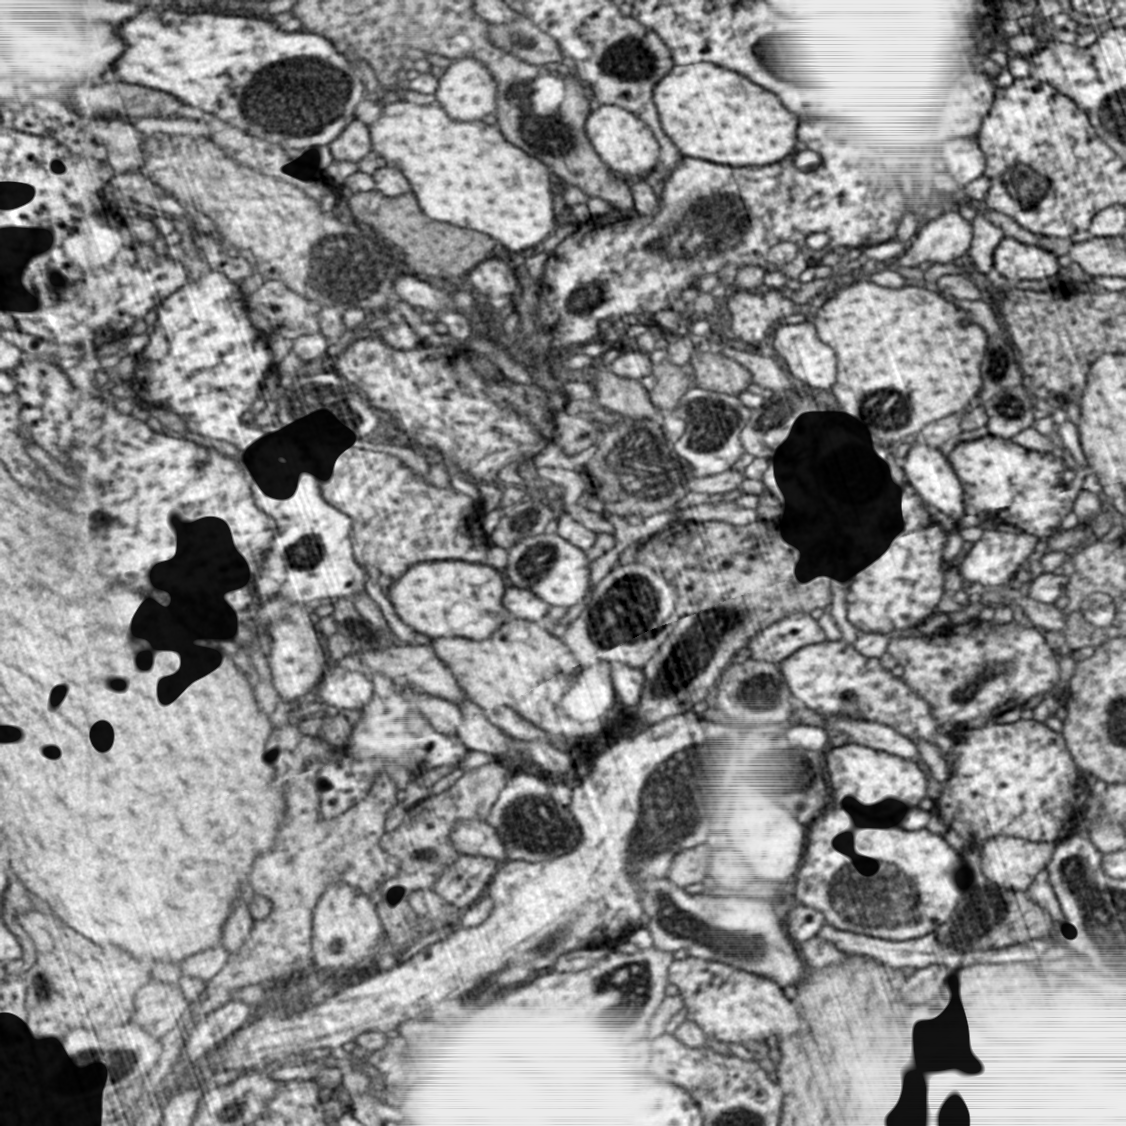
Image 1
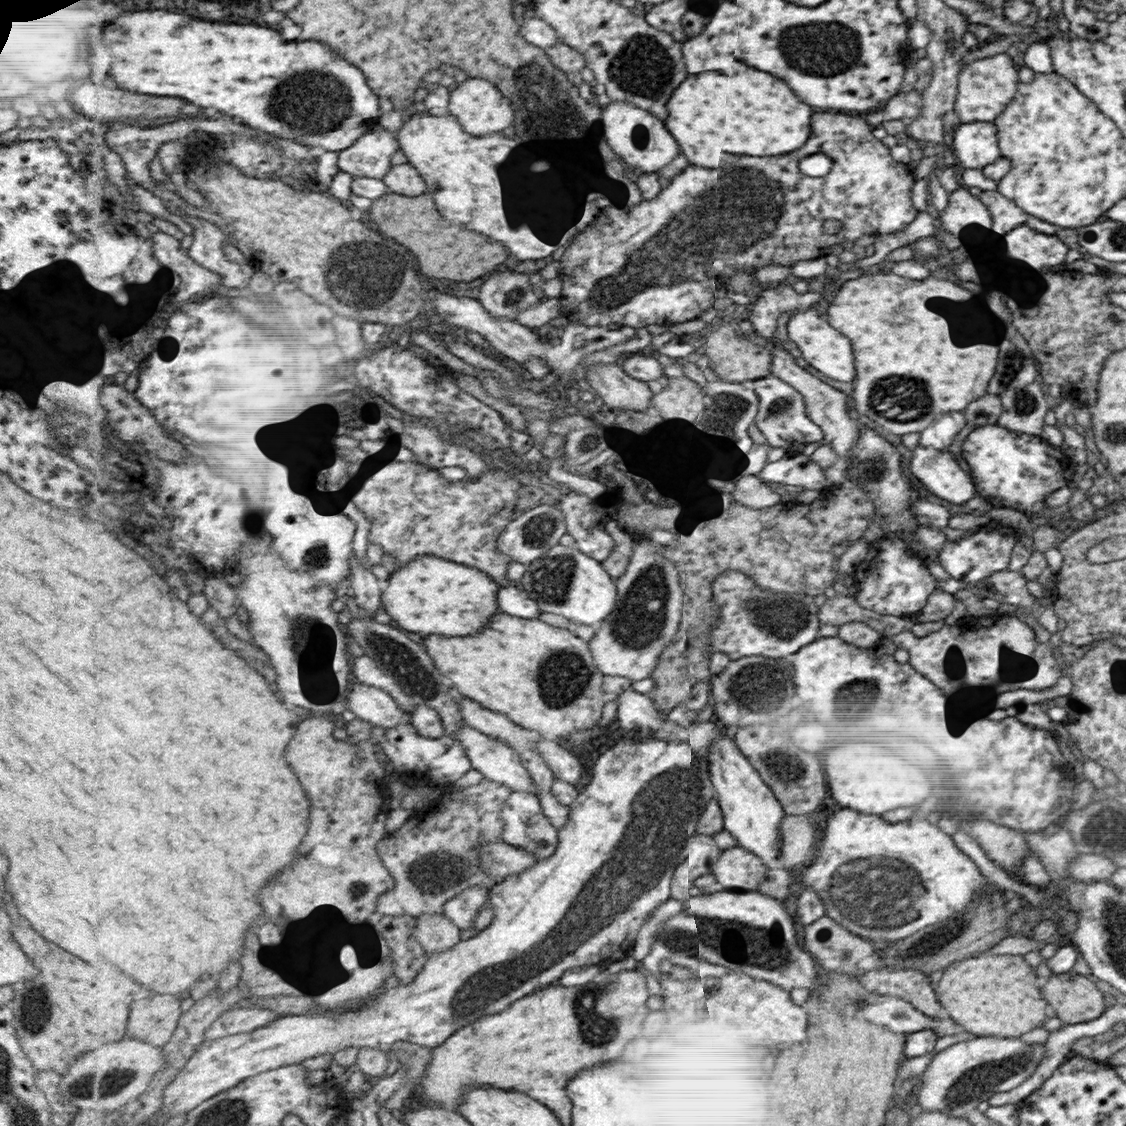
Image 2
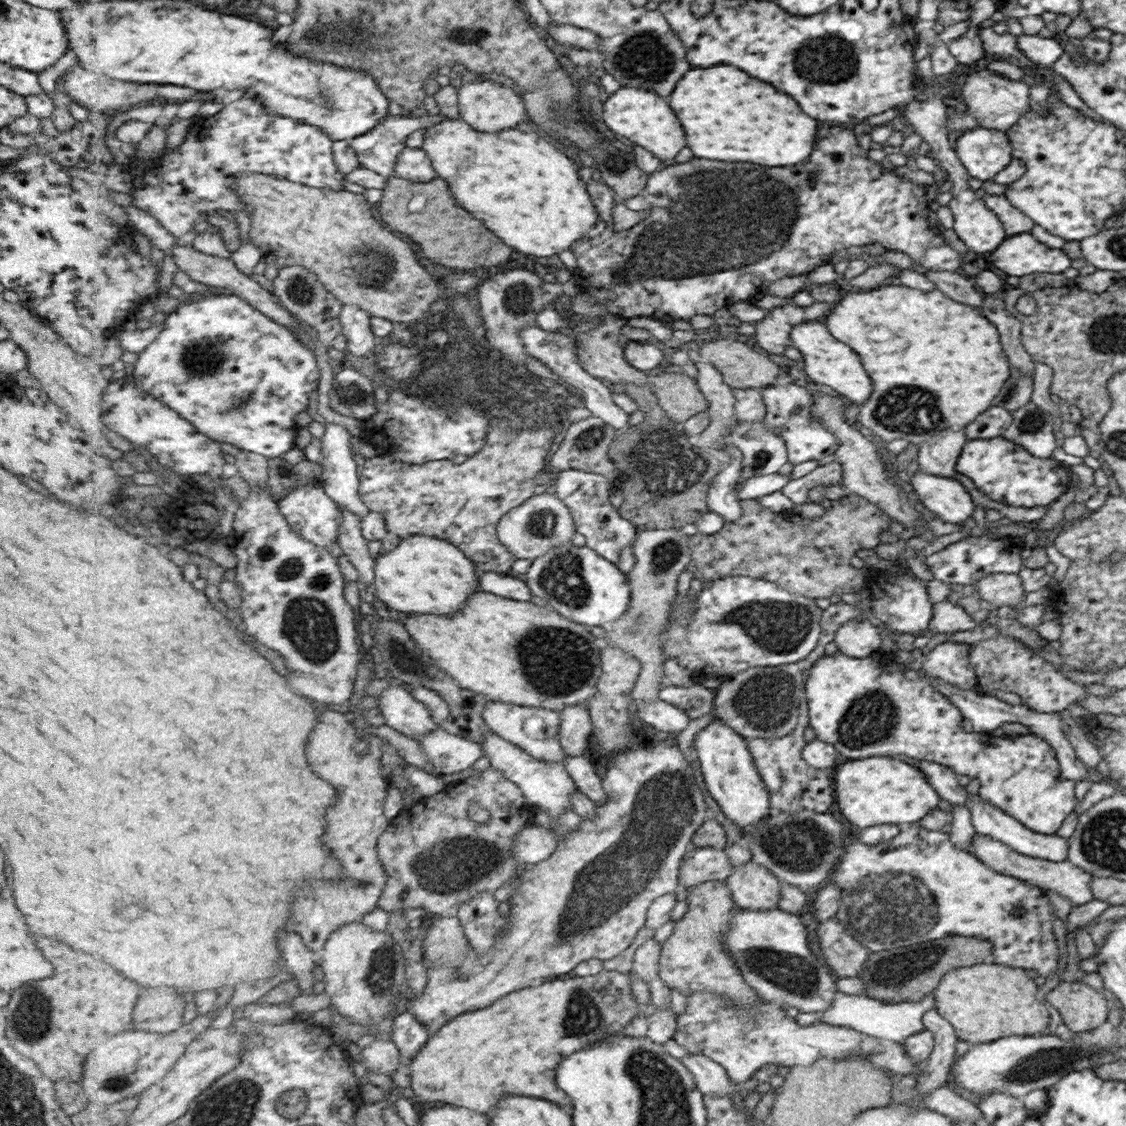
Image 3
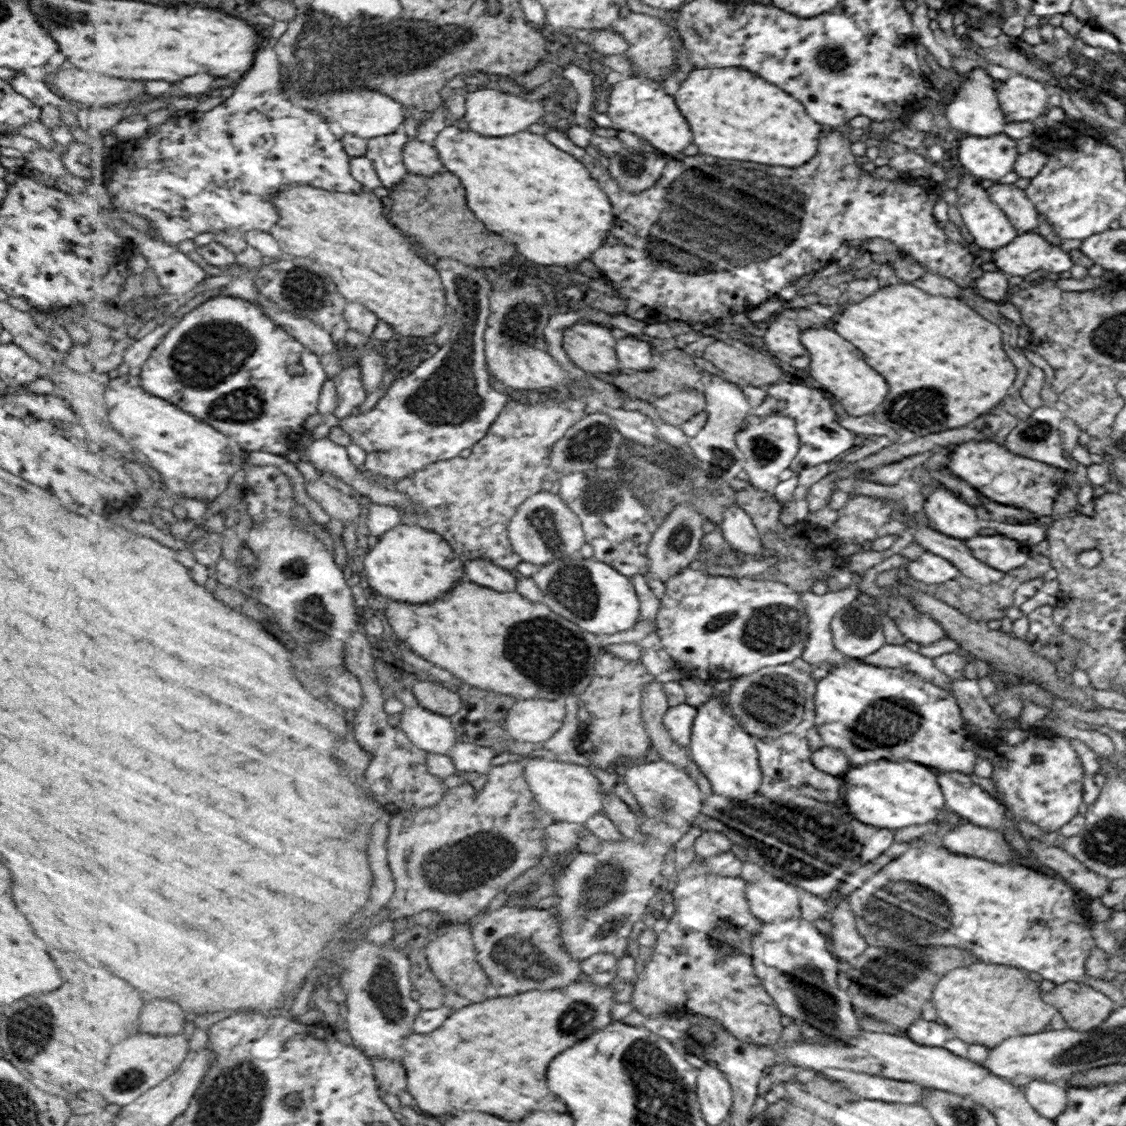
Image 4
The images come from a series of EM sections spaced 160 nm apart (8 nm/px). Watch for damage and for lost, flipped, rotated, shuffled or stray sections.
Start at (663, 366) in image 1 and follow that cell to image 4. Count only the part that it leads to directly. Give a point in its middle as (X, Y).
(678, 408)

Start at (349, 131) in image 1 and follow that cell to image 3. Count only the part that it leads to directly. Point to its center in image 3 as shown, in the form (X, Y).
(380, 150)

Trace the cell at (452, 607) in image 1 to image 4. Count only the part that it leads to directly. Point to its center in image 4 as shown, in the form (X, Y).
(410, 564)

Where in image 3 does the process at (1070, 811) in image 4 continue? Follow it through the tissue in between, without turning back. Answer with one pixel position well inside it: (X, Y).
(872, 706)

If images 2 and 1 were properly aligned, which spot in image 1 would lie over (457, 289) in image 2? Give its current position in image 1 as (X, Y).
(448, 282)

